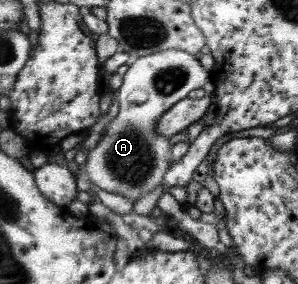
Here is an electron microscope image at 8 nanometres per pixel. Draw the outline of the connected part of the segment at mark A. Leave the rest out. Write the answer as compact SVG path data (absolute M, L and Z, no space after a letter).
M169 49L160 50L155 54L147 54L137 58L129 66L122 80L122 85L116 91L119 100L119 112L109 124L105 125L102 137L95 148L87 151L87 159L84 170L91 180L92 186L98 186L105 192L116 192L126 196L130 200L139 200L145 194L153 192L162 184L165 173L170 165L171 143L169 138L157 132L157 123L176 102L188 96L195 89L205 89L206 92L214 92L212 74L199 62L198 56L194 56L184 50Z

